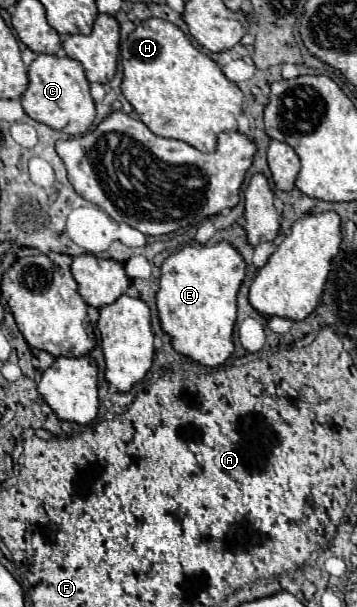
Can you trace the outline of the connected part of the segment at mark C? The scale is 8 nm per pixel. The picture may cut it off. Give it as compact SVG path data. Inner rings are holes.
M39 55L29 67L29 87L21 95L21 105L31 119L69 135L81 135L89 131L95 121L95 105L89 95L89 83L83 67L79 61L69 57Z

